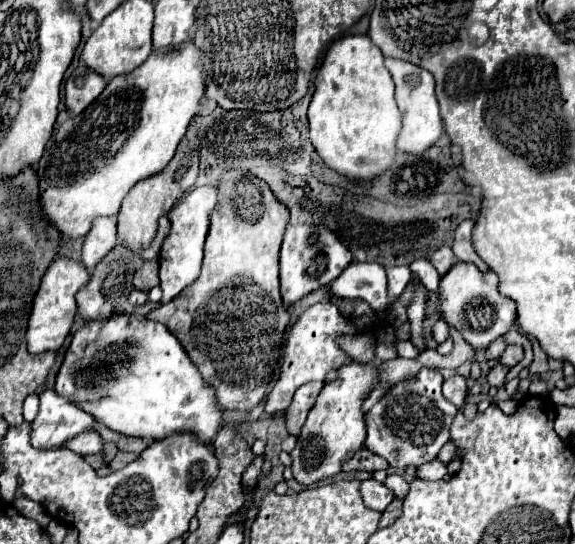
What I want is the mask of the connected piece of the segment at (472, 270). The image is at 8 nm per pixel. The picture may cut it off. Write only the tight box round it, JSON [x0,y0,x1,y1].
[438,262,516,350]

